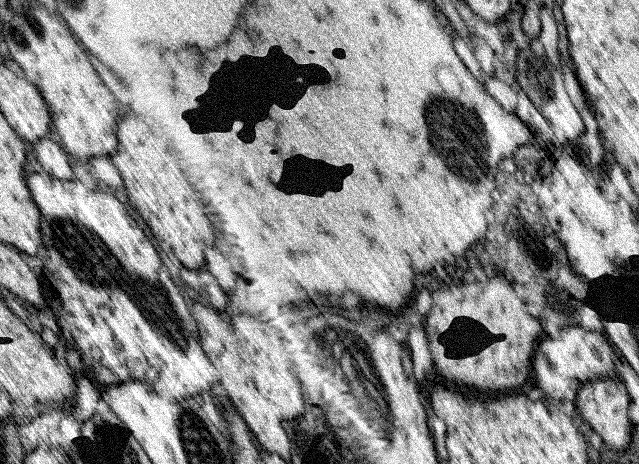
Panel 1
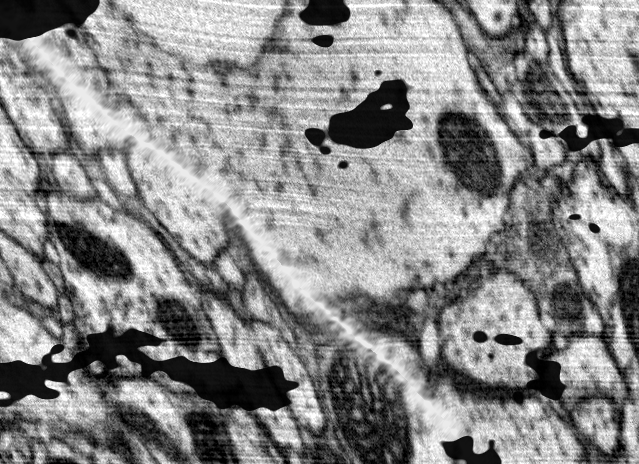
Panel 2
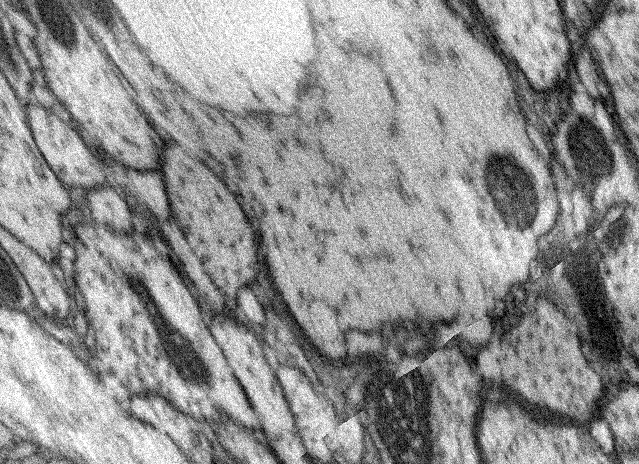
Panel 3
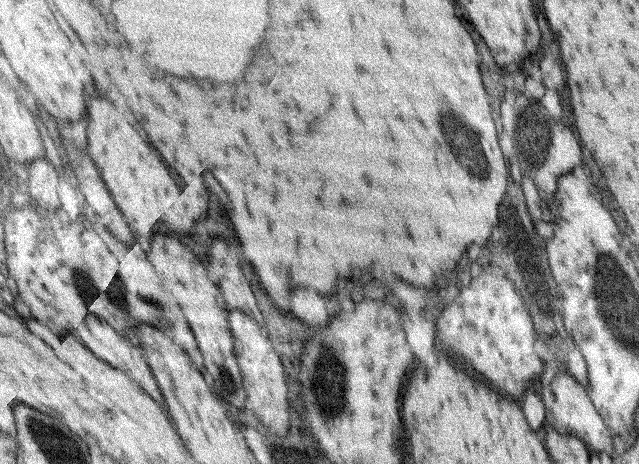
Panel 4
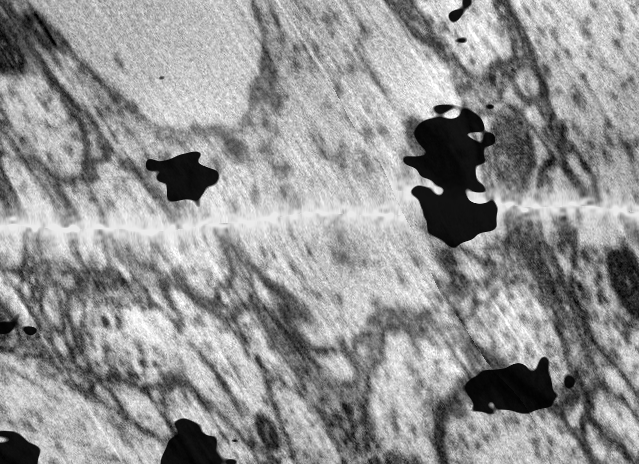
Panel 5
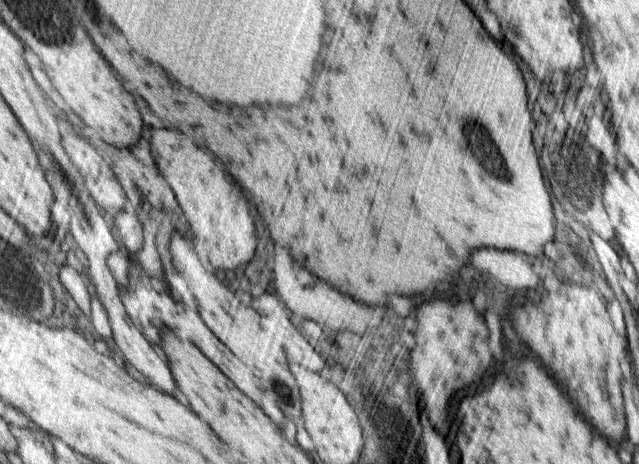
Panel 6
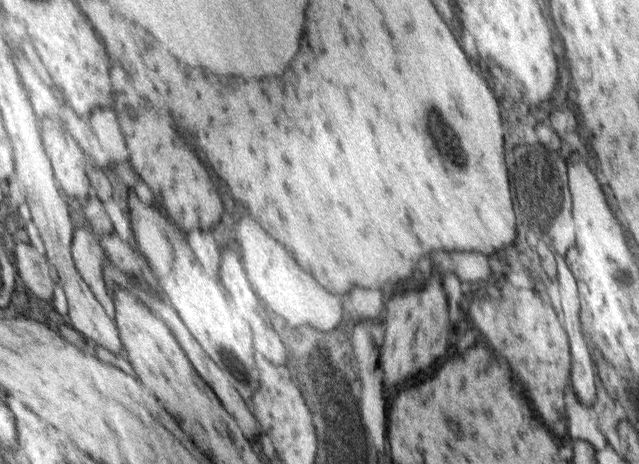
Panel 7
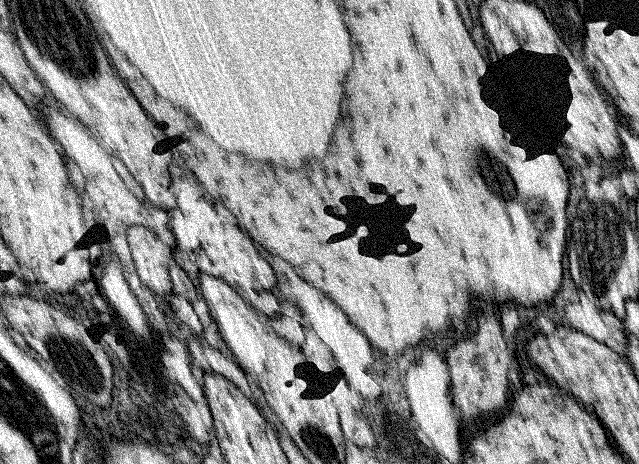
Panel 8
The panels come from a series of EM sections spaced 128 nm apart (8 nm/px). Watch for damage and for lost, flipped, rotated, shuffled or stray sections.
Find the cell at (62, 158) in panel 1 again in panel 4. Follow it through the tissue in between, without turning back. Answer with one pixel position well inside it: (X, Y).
(43, 181)

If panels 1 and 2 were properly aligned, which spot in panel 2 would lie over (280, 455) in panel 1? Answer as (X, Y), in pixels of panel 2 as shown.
(289, 455)

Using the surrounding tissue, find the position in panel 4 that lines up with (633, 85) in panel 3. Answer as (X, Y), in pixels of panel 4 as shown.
(582, 57)

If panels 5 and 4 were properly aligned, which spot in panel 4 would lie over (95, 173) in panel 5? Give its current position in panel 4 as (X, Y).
(95, 118)

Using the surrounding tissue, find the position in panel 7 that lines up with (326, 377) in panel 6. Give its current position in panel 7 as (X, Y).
(279, 365)

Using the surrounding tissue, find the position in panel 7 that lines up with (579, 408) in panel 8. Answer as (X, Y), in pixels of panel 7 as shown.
(518, 373)

